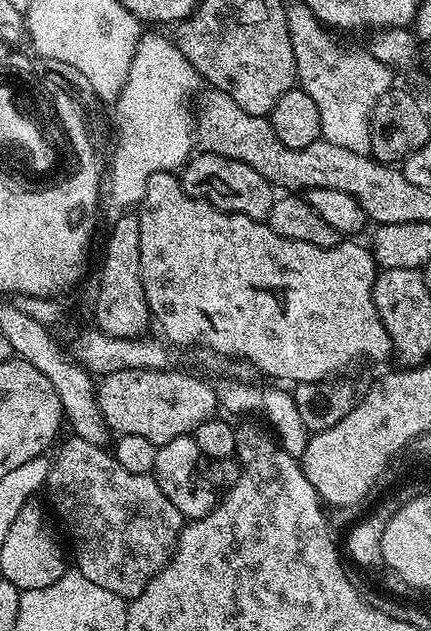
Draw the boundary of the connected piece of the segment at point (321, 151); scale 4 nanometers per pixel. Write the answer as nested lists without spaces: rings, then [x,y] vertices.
[[[216,89],[202,90],[196,96],[193,133],[198,152],[243,161],[243,165],[251,165],[255,173],[263,173],[263,177],[267,177],[267,181],[277,189],[339,189],[355,197],[357,204],[365,211],[366,220],[381,224],[379,203],[365,183],[371,177],[367,173],[371,167],[369,155],[351,153],[351,149],[343,149],[339,145],[324,141],[312,143],[303,149],[287,149],[287,145],[283,145],[283,141],[275,137],[275,129],[266,116],[252,115],[247,113],[247,109],[239,109],[239,105],[235,105],[235,101],[231,101],[225,91]]]

